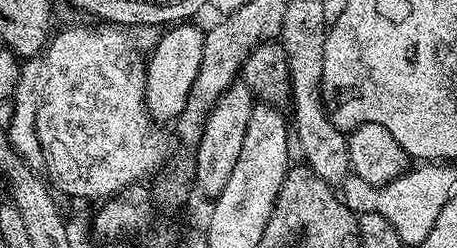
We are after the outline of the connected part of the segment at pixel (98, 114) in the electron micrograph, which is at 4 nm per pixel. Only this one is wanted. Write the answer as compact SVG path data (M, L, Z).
M115 25L101 27L100 31L95 27L67 27L52 34L42 56L41 105L36 121L50 182L67 195L98 201L120 194L124 187L154 180L173 154L172 136L163 132L166 130L152 119L145 105L147 64L144 56L139 56L126 30Z

